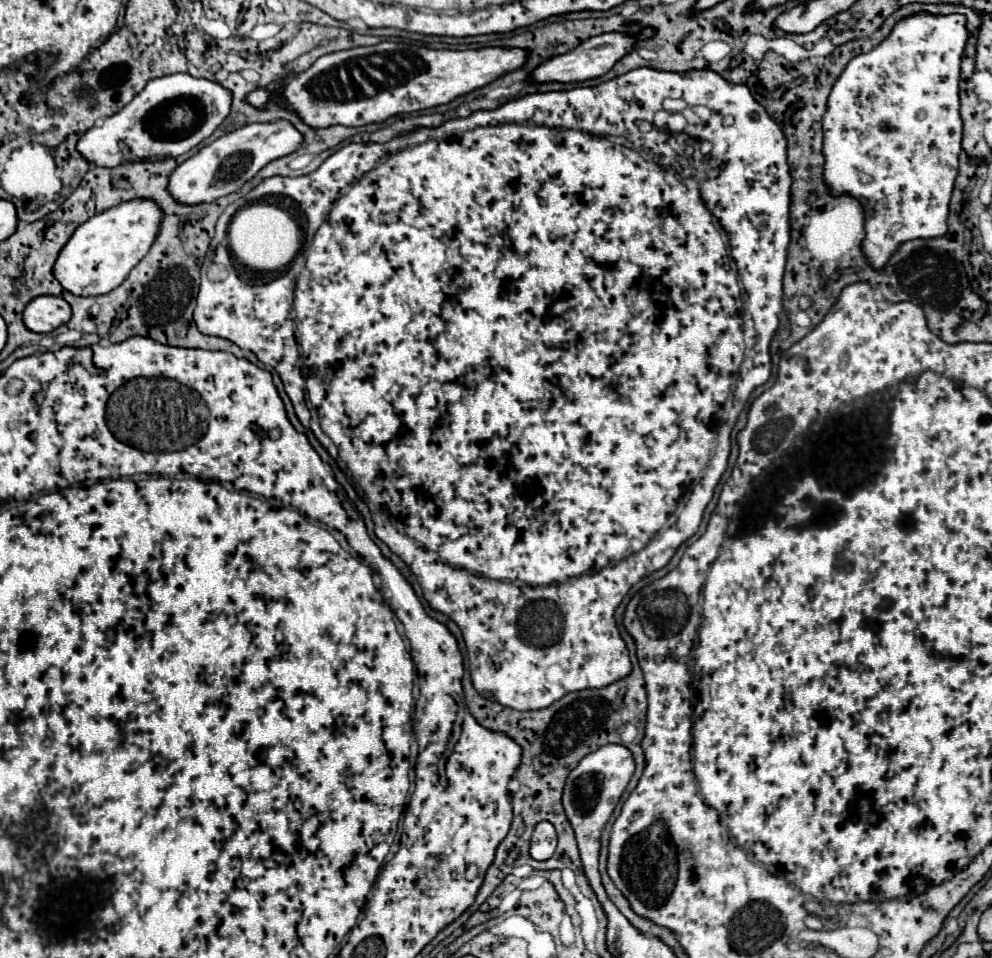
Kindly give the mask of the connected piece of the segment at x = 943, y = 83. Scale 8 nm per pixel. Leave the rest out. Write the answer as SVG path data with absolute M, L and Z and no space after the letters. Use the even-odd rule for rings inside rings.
M915 13L909 15L905 19L901 19L899 23L895 23L895 27L891 29L889 37L883 39L875 49L871 49L869 53L861 53L857 57L853 57L845 71L841 73L841 77L837 79L837 83L831 89L829 101L827 101L827 113L823 115L823 155L825 155L825 171L823 171L823 181L827 183L831 195L851 195L855 197L861 207L865 209L865 239L861 243L861 251L867 257L867 263L871 263L871 267L875 267L877 271L883 269L887 265L887 259L891 259L891 255L899 249L899 245L903 245L905 241L911 239L937 239L943 237L947 233L947 215L949 215L949 199L953 193L953 183L957 177L957 159L961 153L961 131L963 131L963 123L961 123L961 115L959 115L959 79L961 79L961 57L965 51L965 43L967 43L969 31L967 31L967 17L965 15L931 15L931 13ZM861 173L869 175L871 181L869 183L861 183Z

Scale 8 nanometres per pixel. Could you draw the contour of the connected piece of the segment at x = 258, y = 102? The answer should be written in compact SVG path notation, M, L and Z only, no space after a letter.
M255 89L255 91L251 91L251 93L247 95L247 101L249 101L253 107L257 107L257 109L261 109L269 99L271 99L271 93L265 91L265 89Z

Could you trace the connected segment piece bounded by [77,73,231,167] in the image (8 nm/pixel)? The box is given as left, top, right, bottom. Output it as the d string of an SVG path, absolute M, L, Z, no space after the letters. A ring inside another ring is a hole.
M187 73L167 75L149 81L147 87L139 95L135 95L135 99L129 105L125 105L115 115L107 117L101 125L91 127L79 139L77 149L87 161L99 167L117 167L127 161L141 161L151 157L153 159L177 157L199 145L203 139L207 139L223 123L229 111L231 111L231 91L221 83L209 79L195 79ZM175 99L199 99L199 103L203 103L203 123L199 123L199 127L195 127L195 131L191 131L187 139L171 139L171 135L167 135L167 139L159 139L159 135L151 135L151 131L147 131L147 115L151 115L151 111L155 111L159 103L175 103Z

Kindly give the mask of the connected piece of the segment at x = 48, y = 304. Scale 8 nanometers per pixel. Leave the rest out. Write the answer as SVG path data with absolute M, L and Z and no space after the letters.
M43 295L33 299L25 311L23 321L35 333L51 333L71 319L71 305L63 297Z

